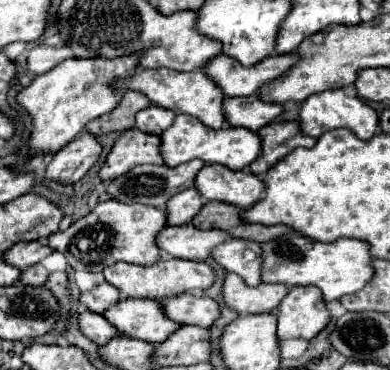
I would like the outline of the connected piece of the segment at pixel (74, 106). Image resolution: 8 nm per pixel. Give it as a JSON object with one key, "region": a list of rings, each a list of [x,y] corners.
{"region":[[[126,55],[126,57],[118,57],[118,59],[102,59],[102,57],[94,57],[94,59],[66,59],[60,65],[56,65],[54,69],[50,69],[44,75],[38,75],[28,87],[24,87],[18,95],[16,101],[28,111],[28,115],[32,117],[32,133],[28,139],[28,157],[34,155],[54,155],[56,151],[60,151],[66,143],[70,143],[78,133],[84,131],[86,123],[100,117],[102,113],[110,113],[110,109],[114,109],[120,101],[120,95],[108,85],[112,79],[118,77],[130,77],[130,73],[134,73],[134,67],[138,65],[138,55]]]}

